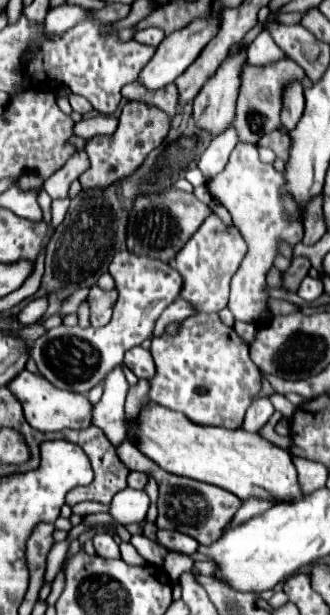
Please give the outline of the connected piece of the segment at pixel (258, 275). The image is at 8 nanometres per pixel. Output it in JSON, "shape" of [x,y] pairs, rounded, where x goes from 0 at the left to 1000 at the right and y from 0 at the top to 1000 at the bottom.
{"shape":[[[718,234],[682,276],[633,293],[627,302],[639,319],[700,345],[706,364],[724,367],[724,377],[755,400],[748,416],[700,455],[700,485],[688,501],[706,507],[712,520],[773,524],[809,504],[809,442],[827,436],[827,426],[845,416],[845,397],[864,393],[894,400],[918,387],[918,364],[894,325],[882,315],[858,312],[864,283],[839,280],[827,267],[797,267],[773,234]]]}

